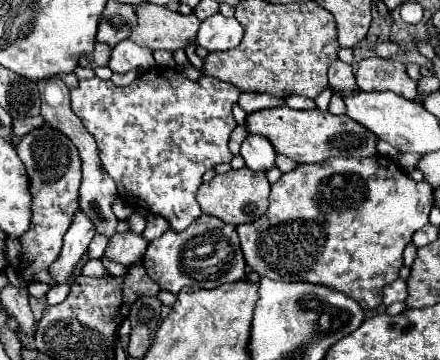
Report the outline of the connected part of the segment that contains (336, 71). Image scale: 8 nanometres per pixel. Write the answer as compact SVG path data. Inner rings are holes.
M342 60L332 62L330 70L328 70L328 80L330 80L330 88L334 94L338 94L342 100L356 94L358 92L358 84L356 84L356 76L352 72L352 66L344 64Z

